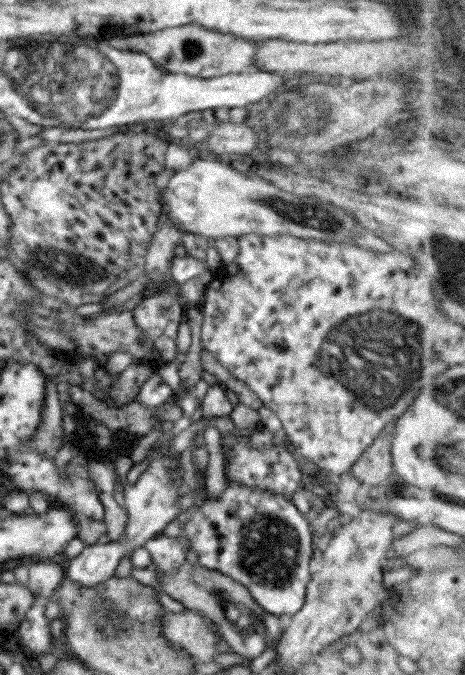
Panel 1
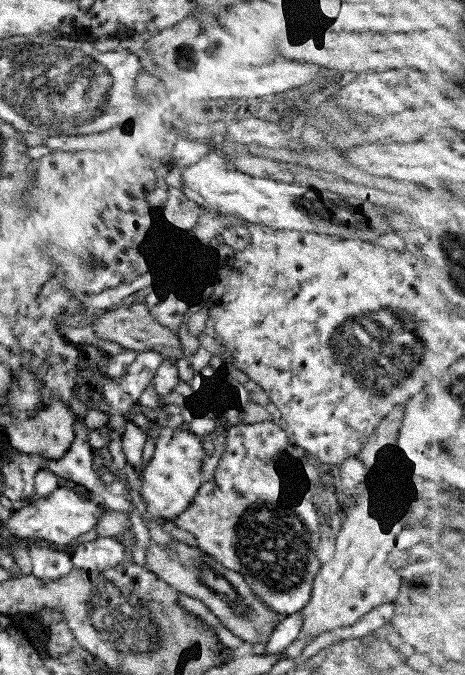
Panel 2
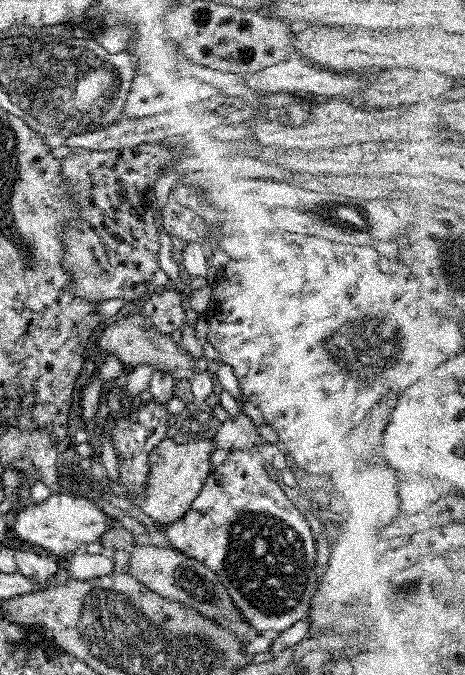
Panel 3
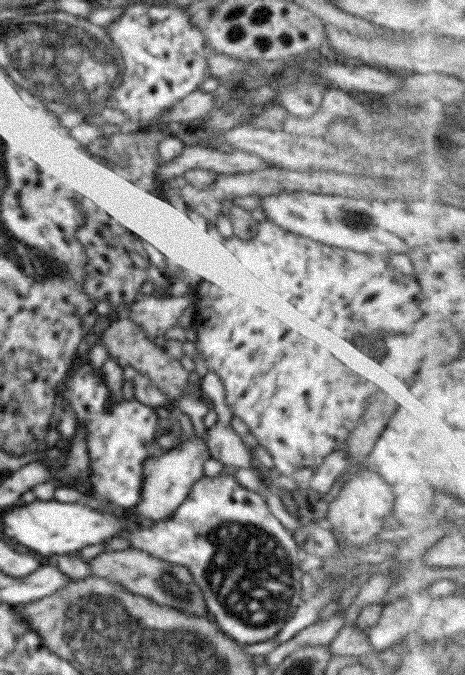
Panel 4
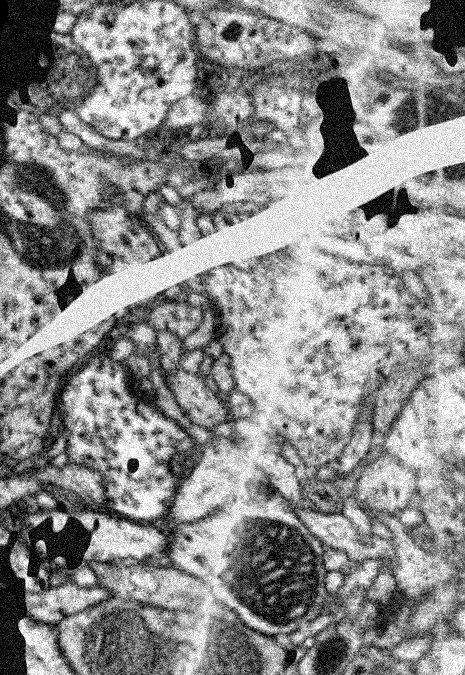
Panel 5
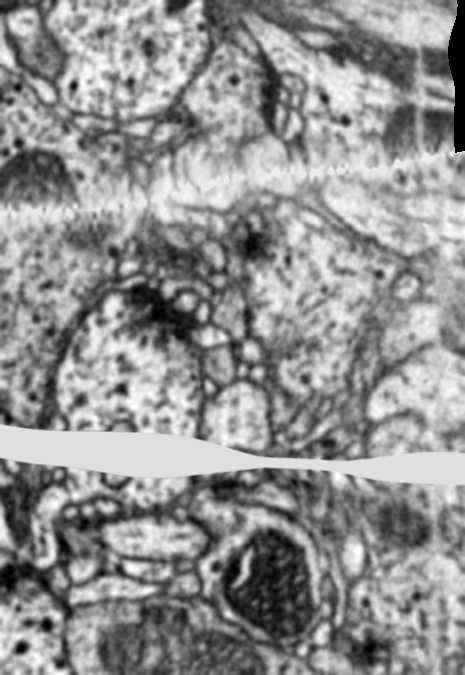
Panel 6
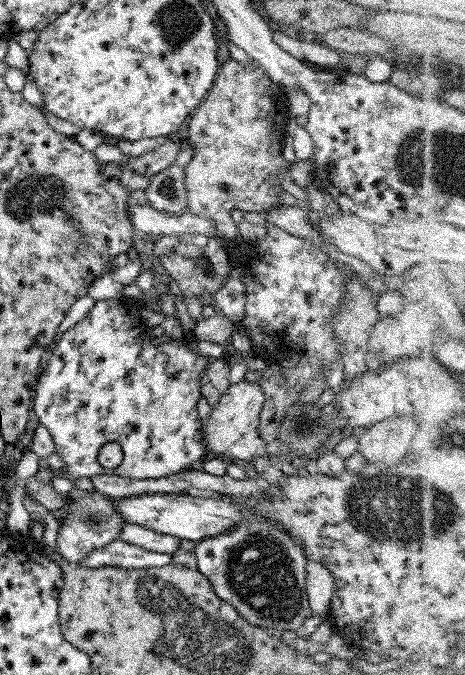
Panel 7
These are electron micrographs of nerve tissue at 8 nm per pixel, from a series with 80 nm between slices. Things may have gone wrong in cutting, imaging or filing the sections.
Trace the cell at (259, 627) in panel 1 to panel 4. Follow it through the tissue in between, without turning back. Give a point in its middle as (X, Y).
(169, 585)

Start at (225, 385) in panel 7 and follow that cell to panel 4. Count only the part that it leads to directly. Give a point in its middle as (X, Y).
(124, 342)

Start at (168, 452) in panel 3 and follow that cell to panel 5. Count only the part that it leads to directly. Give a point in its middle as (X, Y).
(225, 464)

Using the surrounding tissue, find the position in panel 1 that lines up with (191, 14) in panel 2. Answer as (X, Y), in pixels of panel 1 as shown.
(199, 7)

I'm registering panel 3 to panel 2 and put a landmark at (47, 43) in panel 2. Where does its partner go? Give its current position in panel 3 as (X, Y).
(58, 43)

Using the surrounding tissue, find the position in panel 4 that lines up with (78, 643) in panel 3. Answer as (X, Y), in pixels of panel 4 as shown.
(64, 649)

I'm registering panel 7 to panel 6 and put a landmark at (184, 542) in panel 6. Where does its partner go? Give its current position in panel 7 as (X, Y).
(177, 518)

